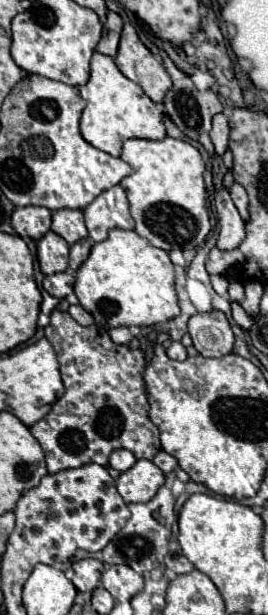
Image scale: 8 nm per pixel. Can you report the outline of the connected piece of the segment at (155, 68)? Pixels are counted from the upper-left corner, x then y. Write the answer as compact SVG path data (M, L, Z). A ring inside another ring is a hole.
M124 25L120 47L114 61L118 69L130 81L138 83L154 103L160 103L166 91L172 87L172 81L164 71L160 59L144 47L132 25Z

